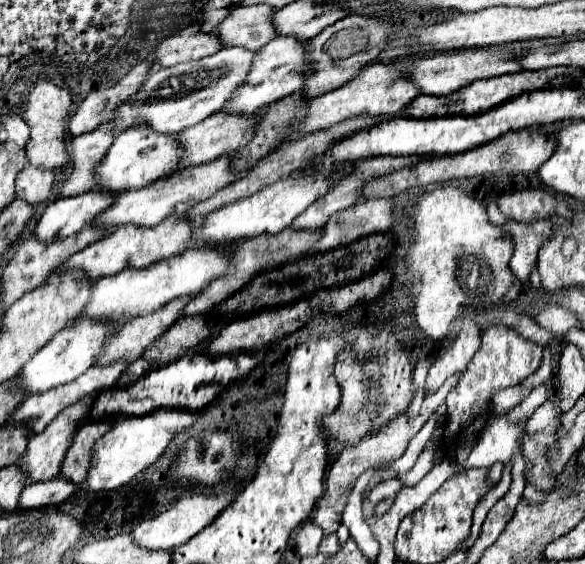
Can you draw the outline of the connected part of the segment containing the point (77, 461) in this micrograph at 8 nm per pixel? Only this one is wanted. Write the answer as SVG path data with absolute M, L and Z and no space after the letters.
M86 422L76 430L72 444L62 462L62 470L60 470L62 478L66 478L72 484L84 482L92 442L96 442L96 438L100 438L100 434L104 434L104 430L108 430L108 426L110 426L108 422Z

